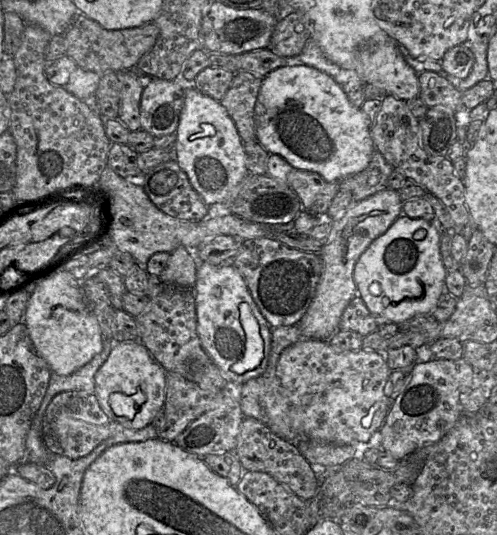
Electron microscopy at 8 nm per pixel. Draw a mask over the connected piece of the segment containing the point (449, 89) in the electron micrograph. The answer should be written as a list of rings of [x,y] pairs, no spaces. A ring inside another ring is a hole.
[[[423,71],[418,74],[418,80],[418,97],[428,108],[442,105],[456,112],[462,107],[462,91],[445,74]]]

